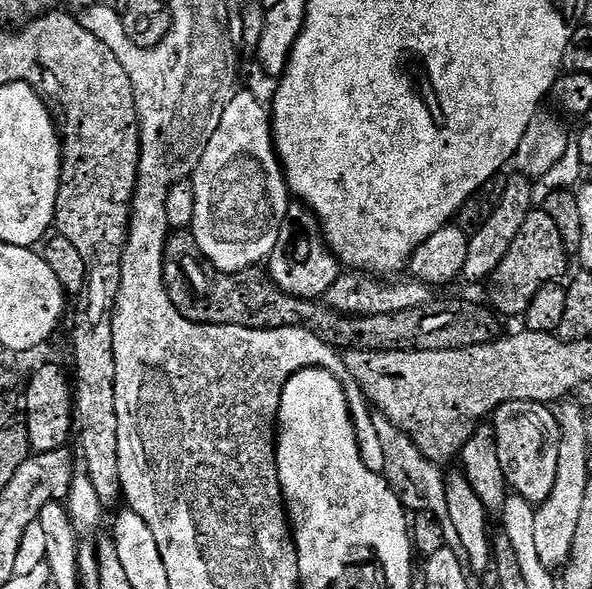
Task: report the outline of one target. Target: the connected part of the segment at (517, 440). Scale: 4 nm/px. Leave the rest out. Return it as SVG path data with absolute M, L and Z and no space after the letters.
M504 404L491 417L491 435L497 445L498 462L504 481L516 495L522 496L528 504L534 506L541 505L551 494L558 465L558 428L554 417L545 412L548 411L539 404Z

